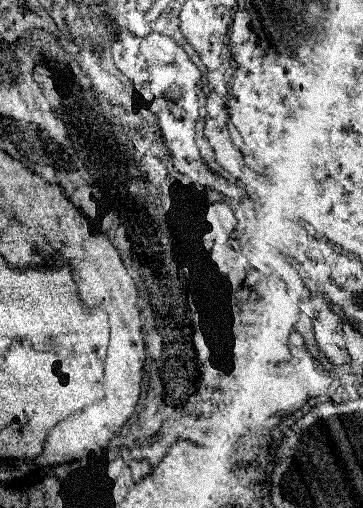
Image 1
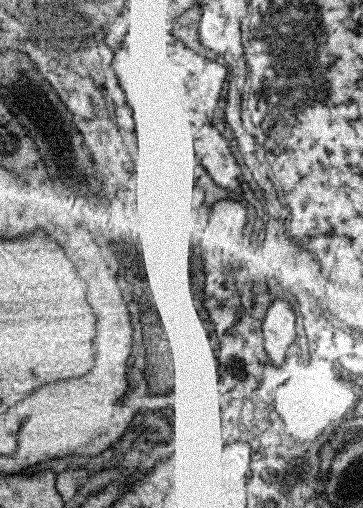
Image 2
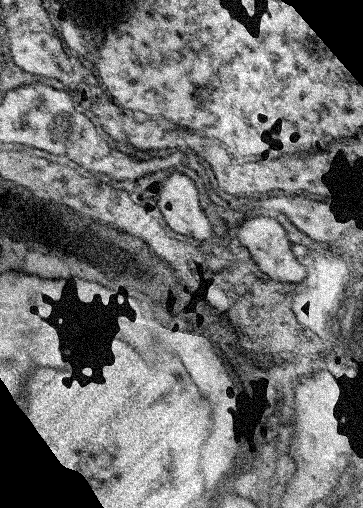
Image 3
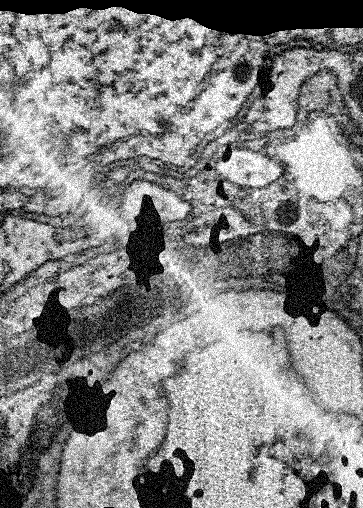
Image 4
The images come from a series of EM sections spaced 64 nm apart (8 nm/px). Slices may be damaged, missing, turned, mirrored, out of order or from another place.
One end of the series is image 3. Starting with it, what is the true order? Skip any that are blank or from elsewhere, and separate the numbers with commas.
3, 1, 4, 2

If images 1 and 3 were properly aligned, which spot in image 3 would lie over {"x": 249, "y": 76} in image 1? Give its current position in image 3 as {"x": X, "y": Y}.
{"x": 108, "y": 62}

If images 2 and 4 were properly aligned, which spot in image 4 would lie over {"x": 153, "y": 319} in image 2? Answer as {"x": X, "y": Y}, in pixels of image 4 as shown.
{"x": 232, "y": 260}

